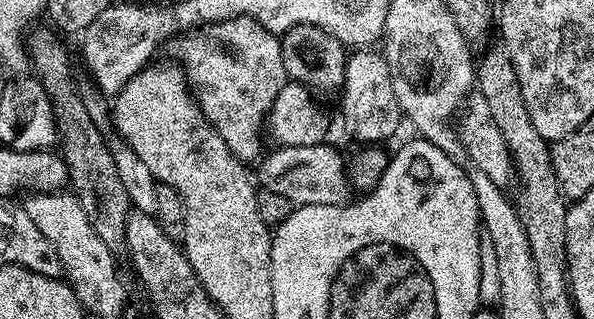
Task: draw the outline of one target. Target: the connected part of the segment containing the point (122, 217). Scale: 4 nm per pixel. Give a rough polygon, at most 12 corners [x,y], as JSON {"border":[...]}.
{"border":[[54,27],[25,53],[49,94],[70,187],[93,230],[122,249],[133,211],[104,133],[75,93]]}

